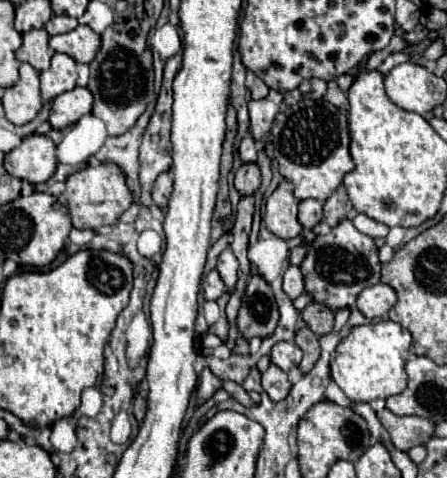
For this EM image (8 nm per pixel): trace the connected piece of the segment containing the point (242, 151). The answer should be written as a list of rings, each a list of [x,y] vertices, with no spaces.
[[[245,137],[239,143],[239,157],[241,163],[253,163],[257,159],[257,151],[255,151],[255,141],[251,137]]]

